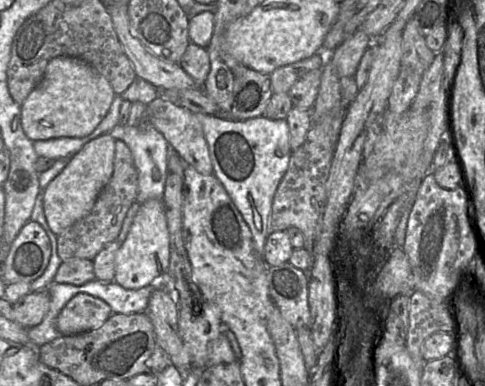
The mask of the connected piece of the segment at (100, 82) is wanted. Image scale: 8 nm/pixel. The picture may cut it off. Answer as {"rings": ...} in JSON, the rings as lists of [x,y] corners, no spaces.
{"rings":[[[70,56],[53,58],[43,78],[20,106],[25,135],[34,141],[91,134],[108,113],[115,92],[107,79],[85,61]]]}

